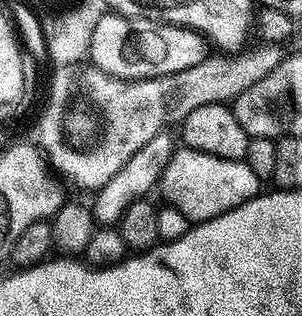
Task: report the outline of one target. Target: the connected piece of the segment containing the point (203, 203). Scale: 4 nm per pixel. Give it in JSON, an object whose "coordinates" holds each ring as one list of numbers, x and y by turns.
{"coordinates":[[187,146,174,150,173,156,166,161,165,166,159,172,159,187,160,183,161,195,166,199,164,202,189,219,190,224,202,223,208,219,219,217,223,213,243,205,248,199,254,199,263,191,263,180,251,170,248,162,199,153]]}

